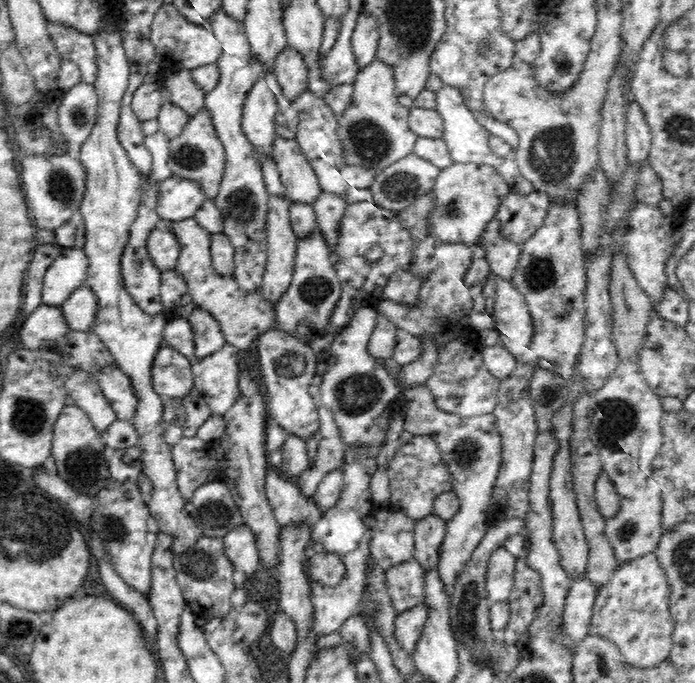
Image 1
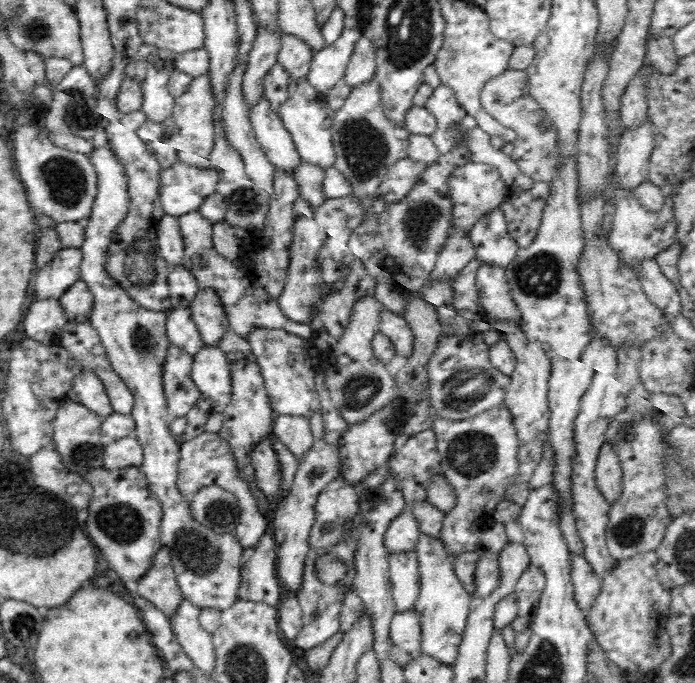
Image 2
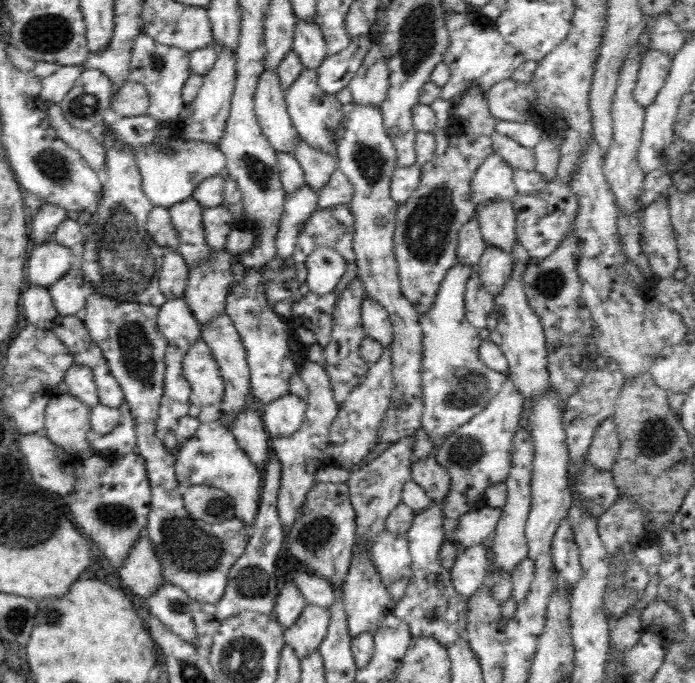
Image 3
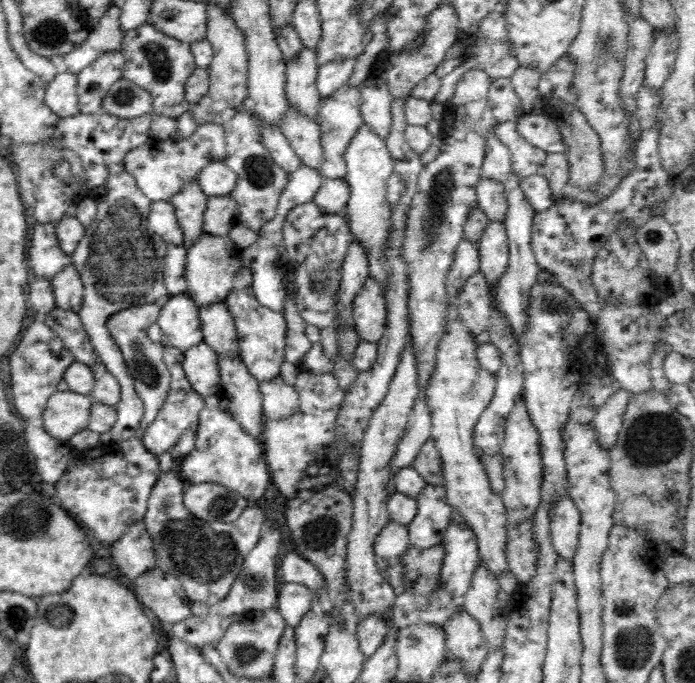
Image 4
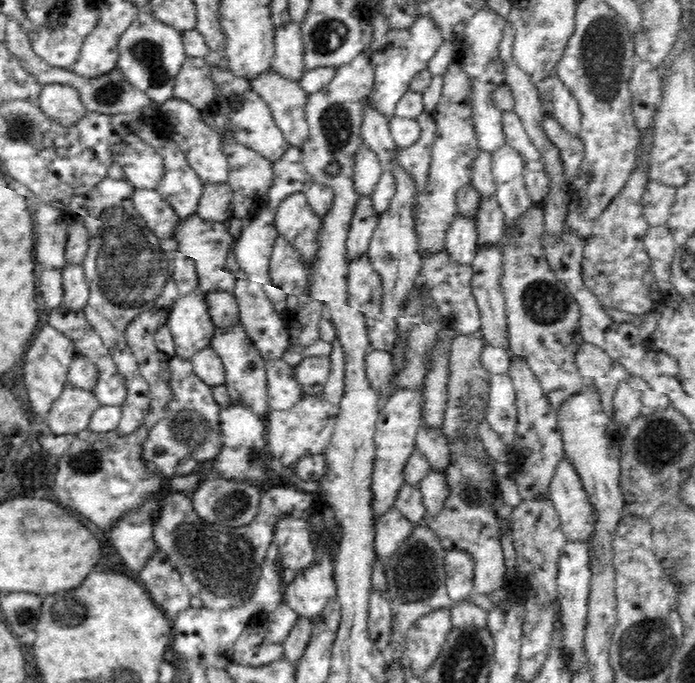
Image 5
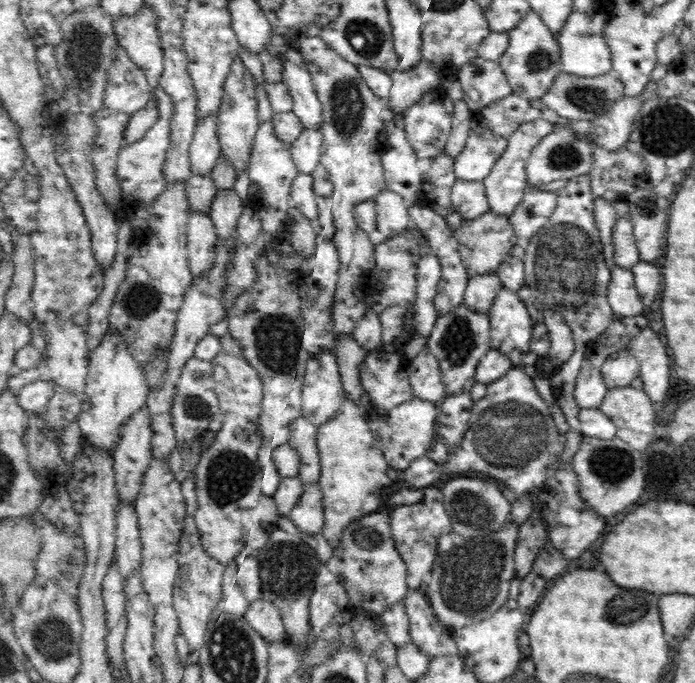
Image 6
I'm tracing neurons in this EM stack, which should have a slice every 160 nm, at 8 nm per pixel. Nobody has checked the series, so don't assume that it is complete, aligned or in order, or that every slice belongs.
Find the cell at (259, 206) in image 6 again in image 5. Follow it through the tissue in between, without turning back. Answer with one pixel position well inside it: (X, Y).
(417, 161)

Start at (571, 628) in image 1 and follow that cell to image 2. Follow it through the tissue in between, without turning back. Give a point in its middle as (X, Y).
(586, 586)

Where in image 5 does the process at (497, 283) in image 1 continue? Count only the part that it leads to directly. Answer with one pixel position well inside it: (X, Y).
(491, 228)

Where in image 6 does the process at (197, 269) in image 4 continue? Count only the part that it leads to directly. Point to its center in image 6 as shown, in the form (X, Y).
(483, 243)

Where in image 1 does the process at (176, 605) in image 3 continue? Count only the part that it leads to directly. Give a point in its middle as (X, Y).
(204, 668)

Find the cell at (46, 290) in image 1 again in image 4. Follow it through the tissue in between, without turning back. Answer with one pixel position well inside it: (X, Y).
(47, 259)

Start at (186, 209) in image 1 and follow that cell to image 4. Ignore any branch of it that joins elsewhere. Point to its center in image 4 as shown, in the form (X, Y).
(162, 168)

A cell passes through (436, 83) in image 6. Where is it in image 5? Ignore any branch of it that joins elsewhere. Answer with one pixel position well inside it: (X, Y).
(287, 101)

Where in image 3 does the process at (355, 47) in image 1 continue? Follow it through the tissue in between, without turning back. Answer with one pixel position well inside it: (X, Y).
(369, 87)

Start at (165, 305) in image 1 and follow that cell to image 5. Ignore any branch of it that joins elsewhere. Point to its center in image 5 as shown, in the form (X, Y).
(185, 277)

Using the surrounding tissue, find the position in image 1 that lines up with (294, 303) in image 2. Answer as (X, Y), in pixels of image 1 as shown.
(291, 305)

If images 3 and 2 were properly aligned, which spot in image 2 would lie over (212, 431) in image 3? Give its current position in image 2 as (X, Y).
(220, 435)

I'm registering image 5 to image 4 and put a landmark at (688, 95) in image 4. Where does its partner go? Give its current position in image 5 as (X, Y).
(681, 93)

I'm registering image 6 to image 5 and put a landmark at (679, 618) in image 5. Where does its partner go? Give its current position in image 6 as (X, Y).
(24, 610)

